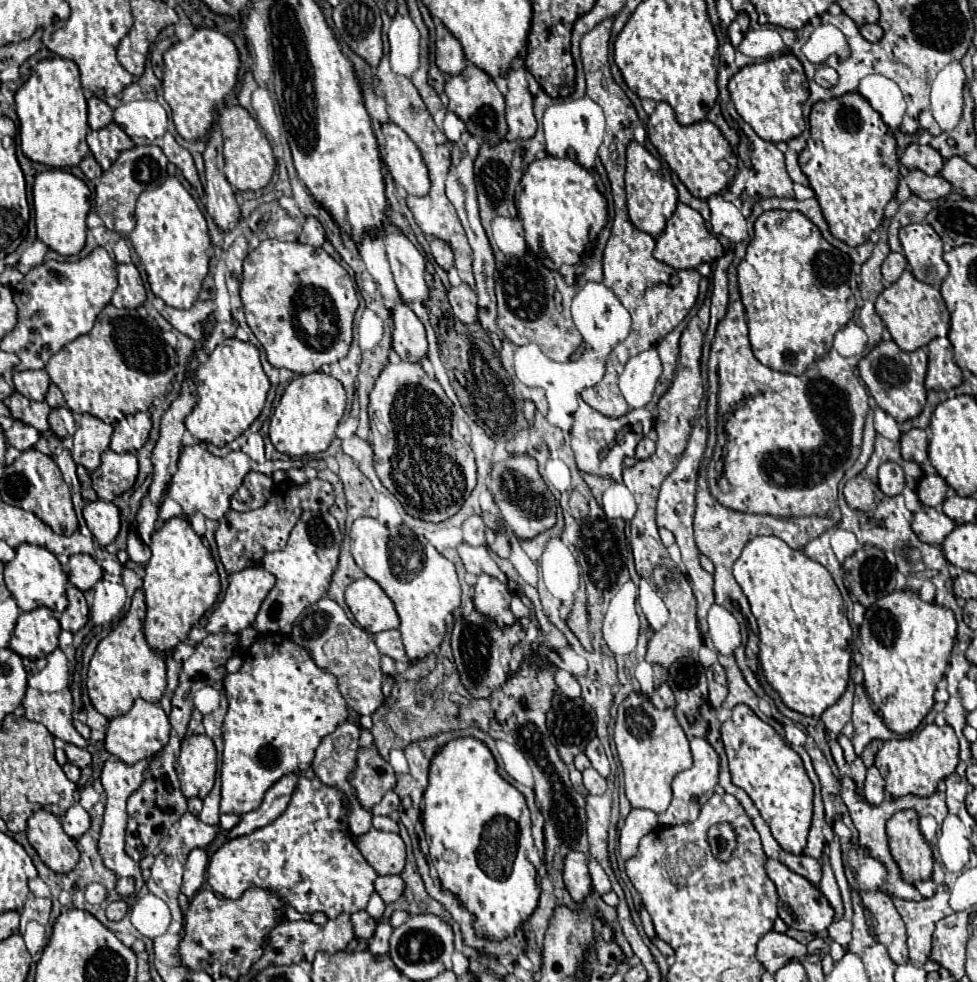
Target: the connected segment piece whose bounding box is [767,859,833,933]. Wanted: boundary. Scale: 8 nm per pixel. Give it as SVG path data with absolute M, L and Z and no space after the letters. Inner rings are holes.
M767 859L767 875L777 885L779 893L779 917L787 923L787 927L807 931L807 933L821 933L833 921L833 907L827 903L823 893L813 887L805 877L789 871L781 861Z

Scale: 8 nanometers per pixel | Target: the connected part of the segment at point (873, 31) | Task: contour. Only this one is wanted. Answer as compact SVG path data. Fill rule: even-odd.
M875 23L875 25L861 25L859 27L861 35L867 39L867 41L879 41L881 35L883 35L883 29Z

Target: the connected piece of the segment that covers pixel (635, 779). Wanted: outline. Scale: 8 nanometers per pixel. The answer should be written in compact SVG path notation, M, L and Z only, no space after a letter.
M631 693L617 709L615 721L615 745L619 751L619 761L625 775L625 795L635 809L649 809L653 813L663 813L671 801L671 783L677 773L693 765L693 755L689 753L689 741L681 731L671 709L659 711L653 707L649 697L641 693Z

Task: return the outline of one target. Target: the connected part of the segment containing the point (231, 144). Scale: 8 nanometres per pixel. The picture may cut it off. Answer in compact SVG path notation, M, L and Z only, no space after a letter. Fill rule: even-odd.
M233 105L233 107L223 107L219 111L219 125L223 131L223 155L225 155L225 177L229 185L237 191L259 191L263 189L275 171L275 155L271 141L267 135L261 131L257 121L249 115L247 109Z

